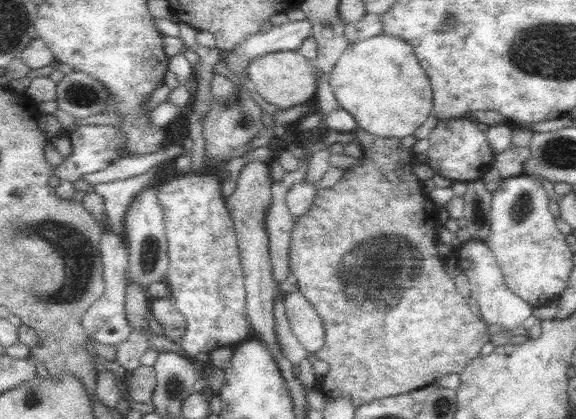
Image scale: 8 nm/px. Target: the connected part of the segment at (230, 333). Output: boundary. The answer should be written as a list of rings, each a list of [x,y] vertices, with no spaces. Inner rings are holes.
[[[171,174],[157,184],[157,201],[160,202],[164,229],[169,250],[165,283],[174,305],[185,317],[187,330],[181,338],[183,350],[196,357],[200,353],[211,354],[220,347],[235,346],[251,336],[252,330],[246,315],[246,290],[239,247],[237,246],[233,220],[221,194],[221,178],[215,175]]]

